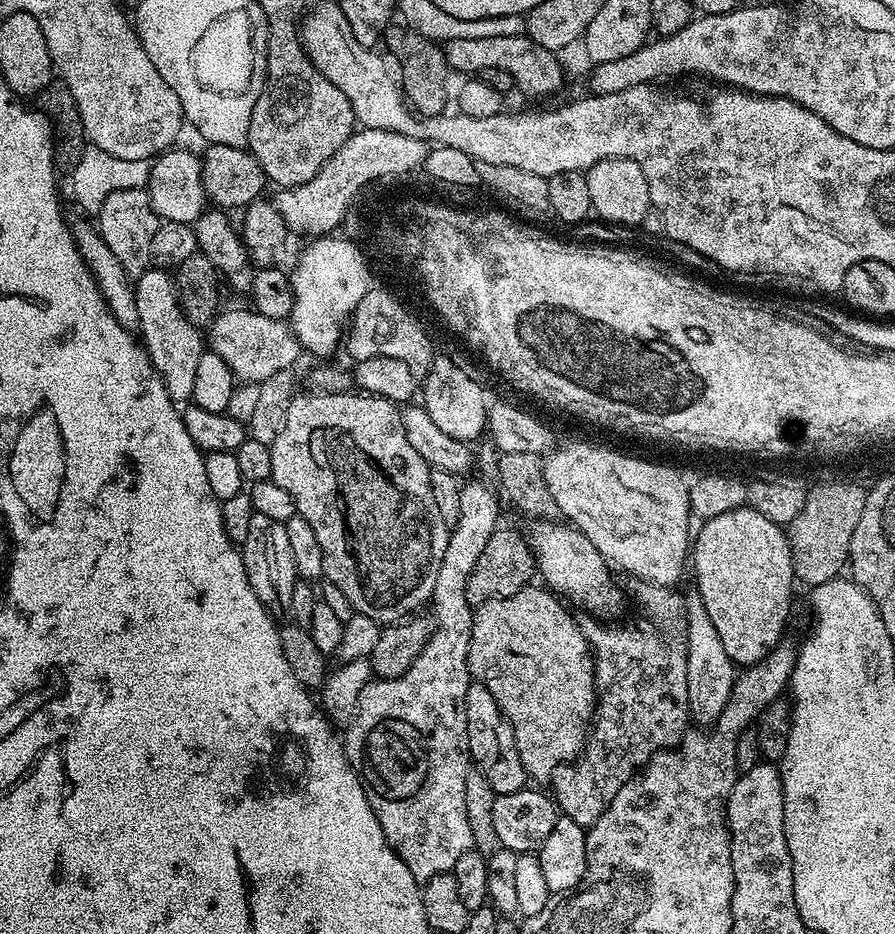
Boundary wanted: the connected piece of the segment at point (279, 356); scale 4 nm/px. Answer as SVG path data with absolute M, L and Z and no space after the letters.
M245 308L221 311L206 329L206 344L214 354L218 354L218 358L222 358L222 362L226 362L226 366L230 366L237 381L263 385L264 380L286 371L302 356L302 349L285 321L266 318L266 314Z

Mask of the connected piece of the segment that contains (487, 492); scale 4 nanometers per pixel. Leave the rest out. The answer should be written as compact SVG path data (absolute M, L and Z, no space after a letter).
M476 480L470 481L469 484L465 483L460 489L458 522L448 533L446 554L442 554L442 570L438 570L438 582L434 582L434 594L430 601L430 615L434 621L434 627L430 638L426 642L422 654L418 654L418 658L410 666L410 670L406 670L406 674L393 680L373 679L366 685L356 707L356 716L351 724L347 725L345 732L348 733L343 733L342 736L344 753L347 754L350 766L355 770L356 776L360 780L362 790L366 794L366 802L370 802L370 810L374 810L374 818L378 818L378 826L382 826L382 834L386 838L386 842L395 850L398 858L402 858L402 862L406 862L410 874L414 874L414 878L418 882L429 880L443 872L451 872L454 862L458 862L458 858L462 858L462 854L471 852L474 848L465 807L466 780L470 771L468 735L466 734L466 690L470 683L468 651L470 650L470 634L472 633L472 617L474 615L473 605L466 602L466 578L470 578L470 574L474 570L474 562L478 562L478 554L482 554L486 542L490 542L490 534L494 534L494 530L500 523L500 504L496 501L495 494L486 485L479 484Z

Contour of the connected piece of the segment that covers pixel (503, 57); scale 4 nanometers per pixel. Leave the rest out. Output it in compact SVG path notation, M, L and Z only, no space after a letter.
M528 35L511 36L510 38L460 38L447 41L442 48L444 60L453 73L482 74L486 70L506 70L512 76L513 85L521 88L528 96L552 96L564 84L564 68L560 65L561 57L555 52L538 46Z

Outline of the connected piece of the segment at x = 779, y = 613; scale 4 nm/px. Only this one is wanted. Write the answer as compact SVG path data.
M743 506L728 513L705 519L694 536L694 560L696 556L696 580L694 586L701 592L706 611L722 638L723 649L736 666L757 664L765 660L785 639L784 623L792 608L792 555L787 531L781 525L762 518L753 508Z

